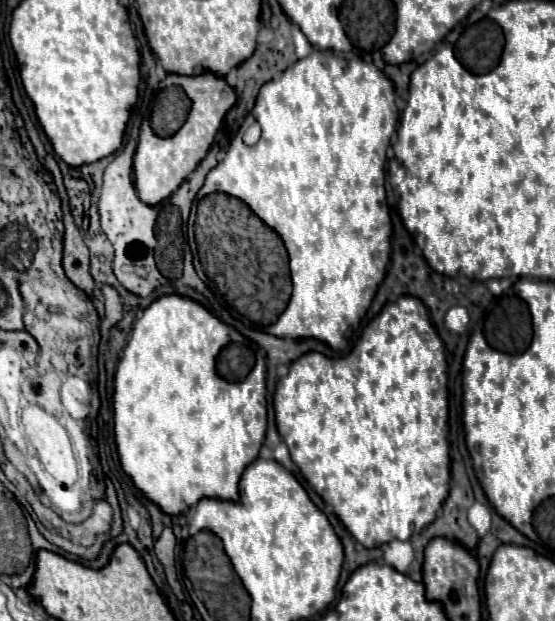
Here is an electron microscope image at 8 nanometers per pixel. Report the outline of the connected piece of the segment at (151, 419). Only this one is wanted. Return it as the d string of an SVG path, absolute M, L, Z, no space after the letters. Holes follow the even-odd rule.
M166 294L166 296L156 298L144 310L142 318L134 322L130 342L128 342L128 346L124 350L124 356L122 356L122 360L118 362L118 368L116 368L116 378L114 378L114 434L116 434L116 446L118 446L118 454L120 454L120 462L122 462L124 472L166 514L180 514L186 508L196 506L196 502L200 498L204 498L204 496L222 498L222 500L238 500L238 480L240 480L244 468L254 458L258 458L258 452L260 452L260 446L262 446L264 434L266 434L266 354L264 354L264 350L258 344L254 344L252 340L246 340L236 328L224 324L212 312L208 312L202 304L194 302L188 296ZM238 338L242 338L242 356L250 356L250 370L246 372L246 378L244 380L228 382L222 376L218 376L218 372L216 372L216 360L214 358L220 354L220 350L226 344L230 344L232 340L238 340Z

